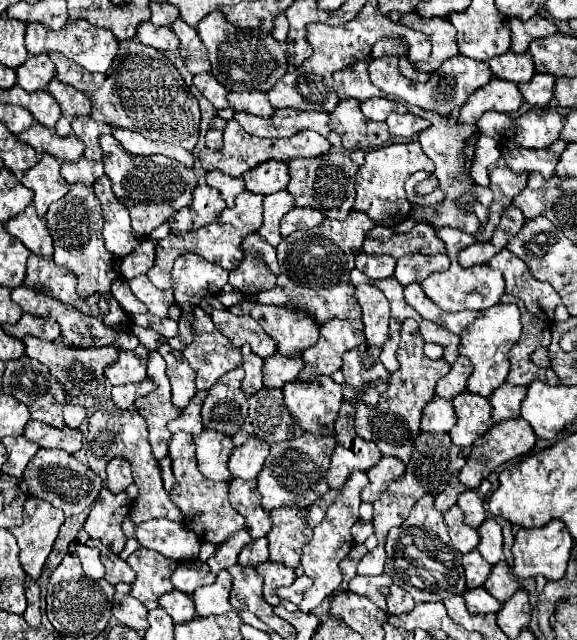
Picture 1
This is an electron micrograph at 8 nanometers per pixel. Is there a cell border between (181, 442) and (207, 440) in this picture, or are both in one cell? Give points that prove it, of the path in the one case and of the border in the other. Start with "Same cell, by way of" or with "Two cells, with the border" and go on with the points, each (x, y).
Two cells, with the border (194, 437), (196, 459), (203, 476), (215, 482), (229, 483)

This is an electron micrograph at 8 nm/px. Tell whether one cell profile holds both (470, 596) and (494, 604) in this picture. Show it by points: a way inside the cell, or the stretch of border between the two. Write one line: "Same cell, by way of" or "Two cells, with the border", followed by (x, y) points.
Same cell, by way of (482, 600)

